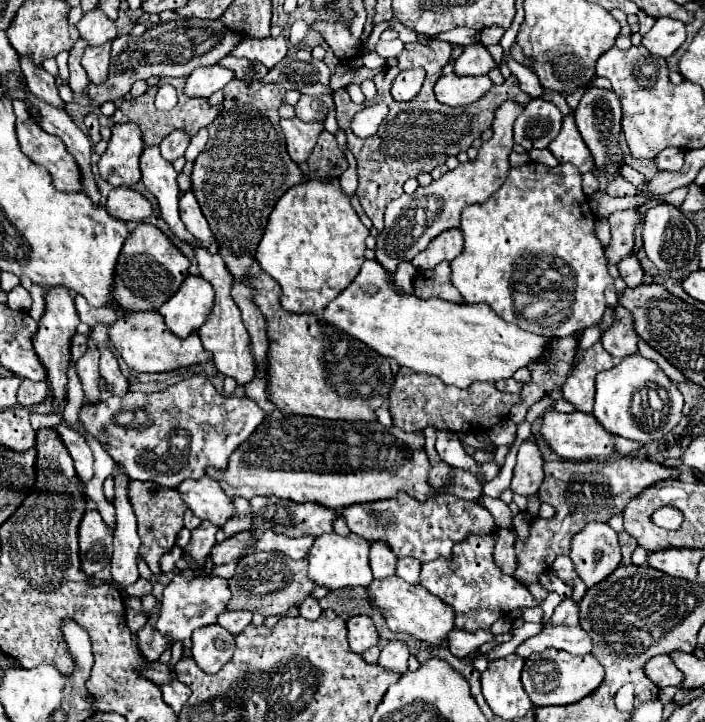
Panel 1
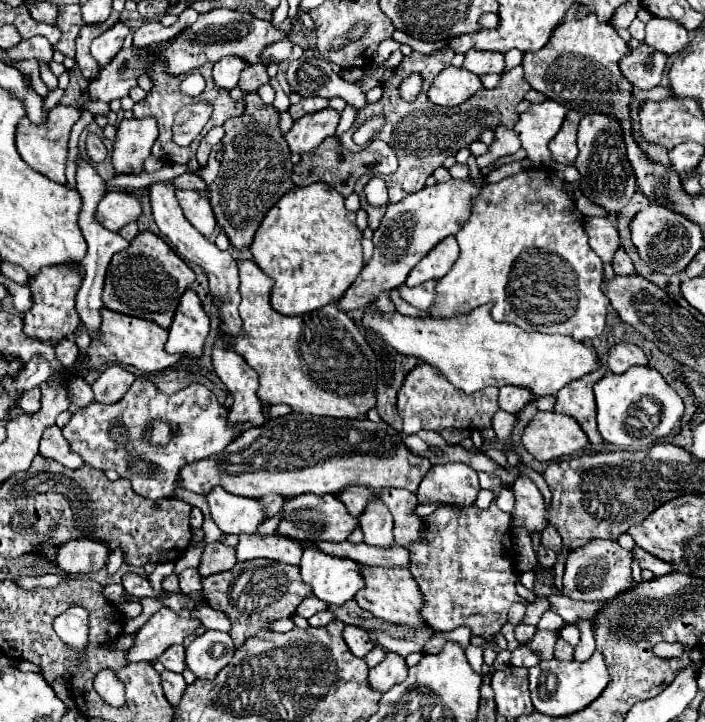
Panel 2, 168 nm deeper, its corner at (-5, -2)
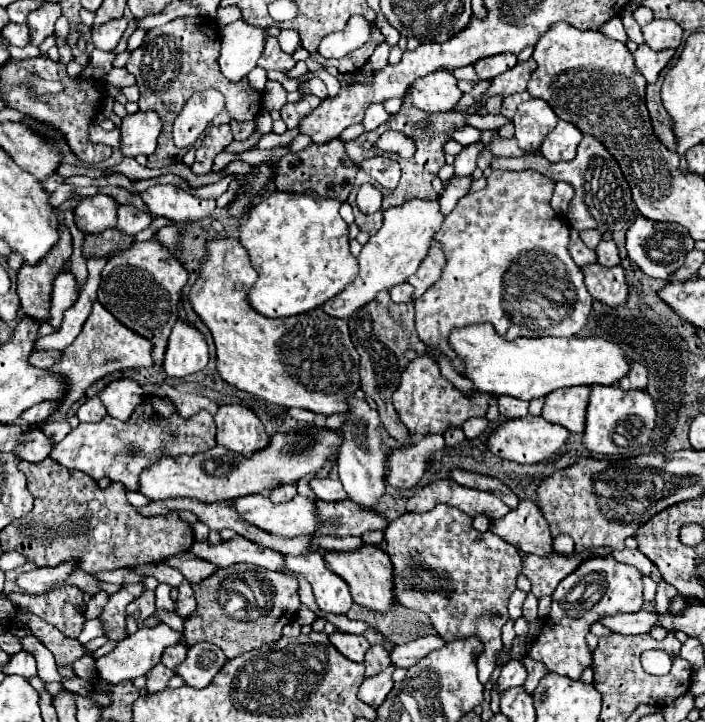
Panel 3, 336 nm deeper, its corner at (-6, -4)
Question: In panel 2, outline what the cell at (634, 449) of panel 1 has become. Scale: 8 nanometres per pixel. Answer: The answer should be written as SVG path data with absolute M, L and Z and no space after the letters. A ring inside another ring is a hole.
M606 365L588 373L588 377L580 377L568 383L556 395L556 405L554 405L554 413L562 413L562 415L576 419L580 427L584 429L588 441L594 445L604 443L604 439L600 437L596 429L596 403L594 403L592 387L598 379L604 377L604 373L606 373Z

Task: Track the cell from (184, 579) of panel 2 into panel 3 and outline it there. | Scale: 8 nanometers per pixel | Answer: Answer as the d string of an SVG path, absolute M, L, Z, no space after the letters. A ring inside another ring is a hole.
M185 579L177 589L179 589L179 597L177 597L177 615L185 619L185 617L189 617L189 613L195 611L193 587L191 587L191 583Z

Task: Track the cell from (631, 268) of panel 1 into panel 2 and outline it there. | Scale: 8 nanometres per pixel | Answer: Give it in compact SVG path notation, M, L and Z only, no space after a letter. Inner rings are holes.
M620 247L616 253L614 253L614 259L612 259L612 269L616 275L634 275L634 265L630 261L630 257L626 255L626 251Z

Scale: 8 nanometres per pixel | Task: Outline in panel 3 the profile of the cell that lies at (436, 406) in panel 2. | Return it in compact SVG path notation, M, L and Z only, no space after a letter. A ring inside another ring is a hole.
M425 355L413 359L413 363L409 363L409 367L403 371L401 383L393 393L393 407L399 419L407 425L407 429L413 435L431 435L431 433L443 435L451 427L459 429L471 417L485 417L491 397L493 395L489 393L465 395L451 381L447 381L441 375L439 365L433 359L429 359L429 355Z

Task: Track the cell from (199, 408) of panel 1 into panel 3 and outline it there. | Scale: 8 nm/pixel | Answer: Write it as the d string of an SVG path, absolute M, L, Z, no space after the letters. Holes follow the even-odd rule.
M147 395L127 421L105 415L97 423L81 423L63 441L53 447L53 459L69 469L81 469L93 479L109 477L123 483L129 491L139 491L139 475L161 457L195 455L215 445L217 425L209 411L201 409L191 417L181 417L177 405L169 397Z

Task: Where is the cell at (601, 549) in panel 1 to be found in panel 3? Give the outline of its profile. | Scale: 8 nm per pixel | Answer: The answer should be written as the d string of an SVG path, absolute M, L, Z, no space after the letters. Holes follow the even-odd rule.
M593 555L585 559L577 571L573 571L557 591L553 593L553 605L547 623L537 639L533 639L529 657L543 661L549 671L567 675L571 679L581 677L583 669L591 665L591 653L585 643L585 635L593 621L601 615L615 615L615 613L637 613L643 605L643 583L641 573L625 563L619 563L611 555Z

